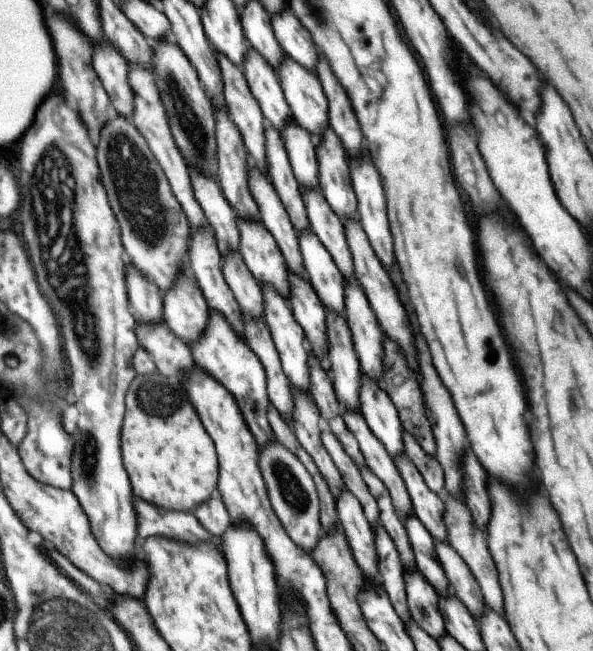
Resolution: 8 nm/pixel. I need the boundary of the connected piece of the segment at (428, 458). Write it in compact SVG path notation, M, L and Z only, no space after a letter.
M402 431L402 443L403 454L413 463L427 488L443 500L446 496L444 492L445 474L438 459L434 455L428 455L416 438L413 438L408 432Z

